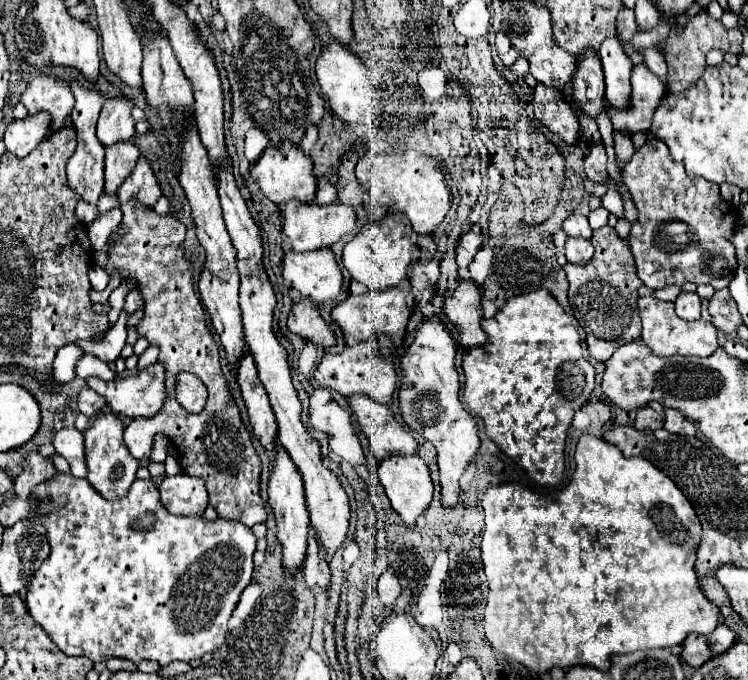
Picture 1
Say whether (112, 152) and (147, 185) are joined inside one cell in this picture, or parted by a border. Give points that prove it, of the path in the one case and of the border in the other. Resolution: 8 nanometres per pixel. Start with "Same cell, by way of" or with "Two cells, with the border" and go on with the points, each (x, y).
Two cells, with the border (117, 194), (122, 183), (128, 179), (131, 172), (136, 168), (138, 159), (141, 156)

